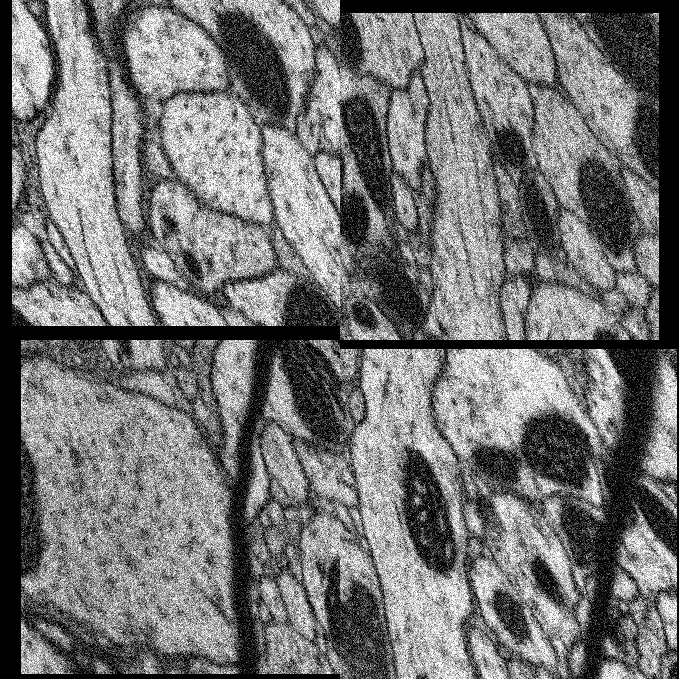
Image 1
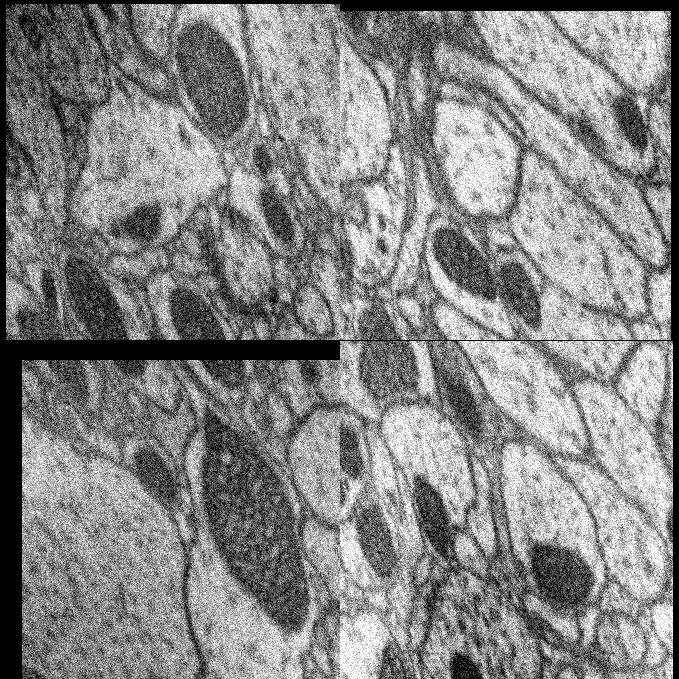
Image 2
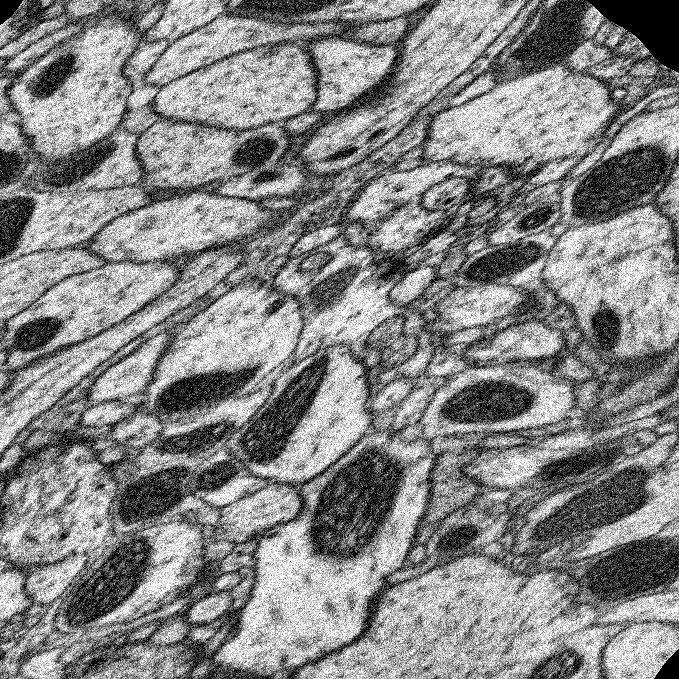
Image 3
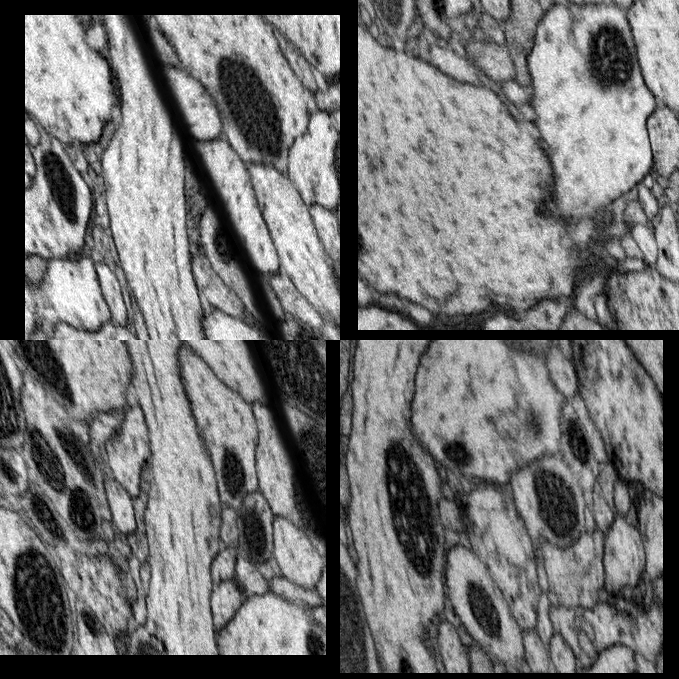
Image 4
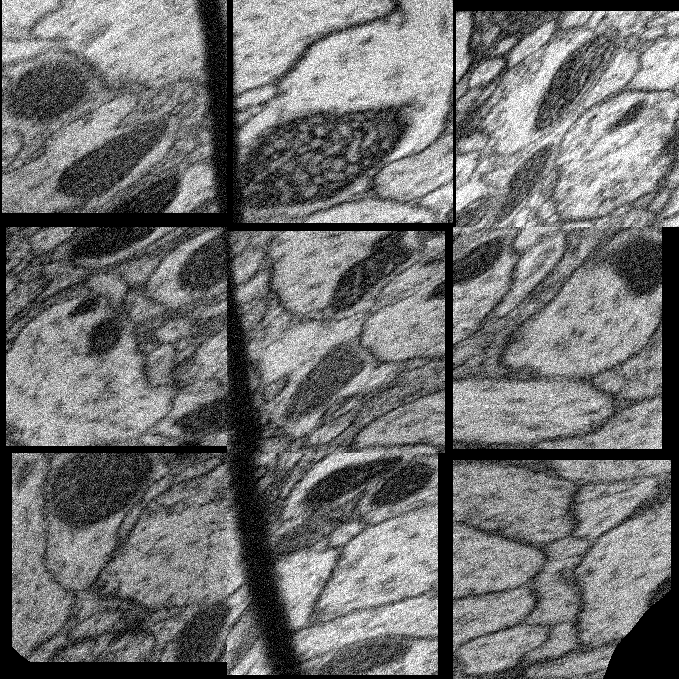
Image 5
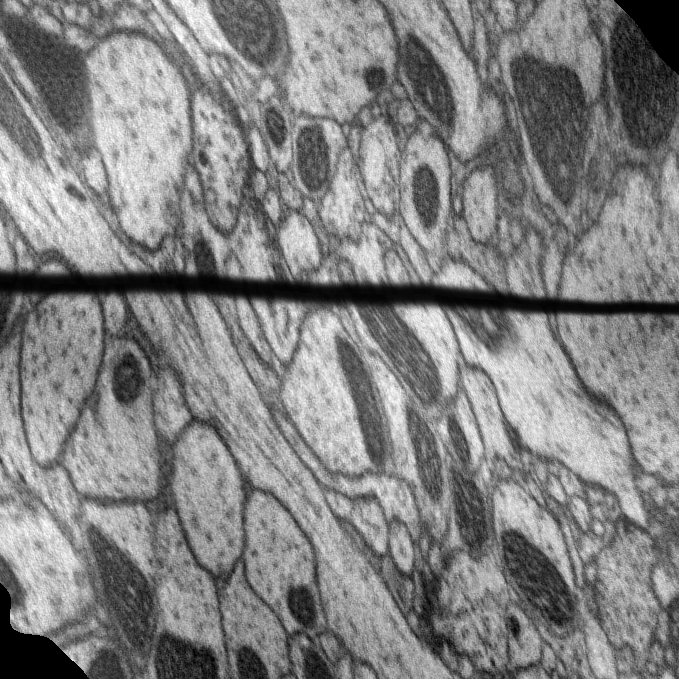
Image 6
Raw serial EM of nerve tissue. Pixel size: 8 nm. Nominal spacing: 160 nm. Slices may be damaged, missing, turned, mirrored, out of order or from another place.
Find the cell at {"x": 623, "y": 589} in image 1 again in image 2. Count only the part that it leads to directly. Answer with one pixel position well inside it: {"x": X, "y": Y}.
{"x": 314, "y": 312}

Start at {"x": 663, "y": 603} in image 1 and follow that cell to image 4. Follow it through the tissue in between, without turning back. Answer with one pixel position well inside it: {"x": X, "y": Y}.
{"x": 72, "y": 293}

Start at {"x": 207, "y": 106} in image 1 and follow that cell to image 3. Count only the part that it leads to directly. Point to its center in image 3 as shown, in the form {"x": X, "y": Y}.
{"x": 271, "y": 84}

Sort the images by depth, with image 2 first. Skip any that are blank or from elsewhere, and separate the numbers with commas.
2, 5, 3, 6, 4, 1

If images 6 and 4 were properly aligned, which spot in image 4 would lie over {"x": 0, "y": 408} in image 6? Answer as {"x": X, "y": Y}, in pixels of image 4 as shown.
{"x": 287, "y": 216}

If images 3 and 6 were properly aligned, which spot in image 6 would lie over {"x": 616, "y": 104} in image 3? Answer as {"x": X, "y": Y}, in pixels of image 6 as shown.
{"x": 158, "y": 28}

